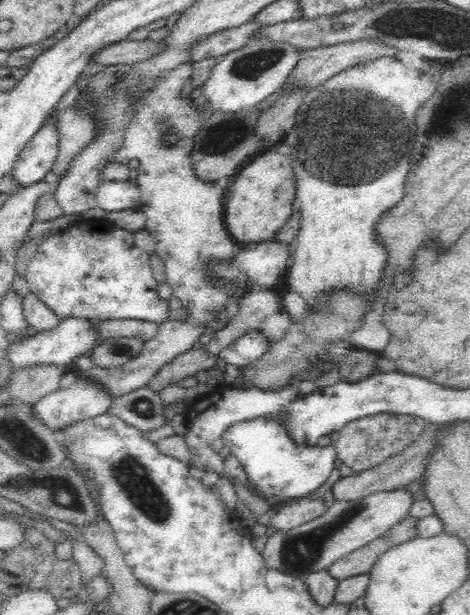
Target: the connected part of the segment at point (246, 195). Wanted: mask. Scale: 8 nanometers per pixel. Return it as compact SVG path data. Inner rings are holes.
M265 149L248 160L231 178L225 189L223 219L229 234L240 242L272 239L286 224L296 203L296 175L291 157Z

